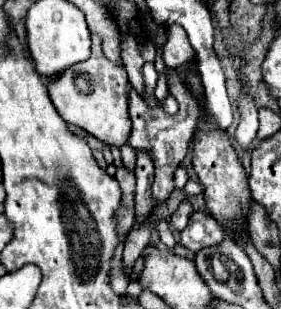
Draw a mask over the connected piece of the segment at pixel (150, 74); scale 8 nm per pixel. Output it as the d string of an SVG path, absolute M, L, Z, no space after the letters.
M144 64L142 66L142 78L144 78L144 102L150 108L156 108L158 100L154 96L154 86L156 86L156 80L158 80L158 72L156 72L154 64Z

